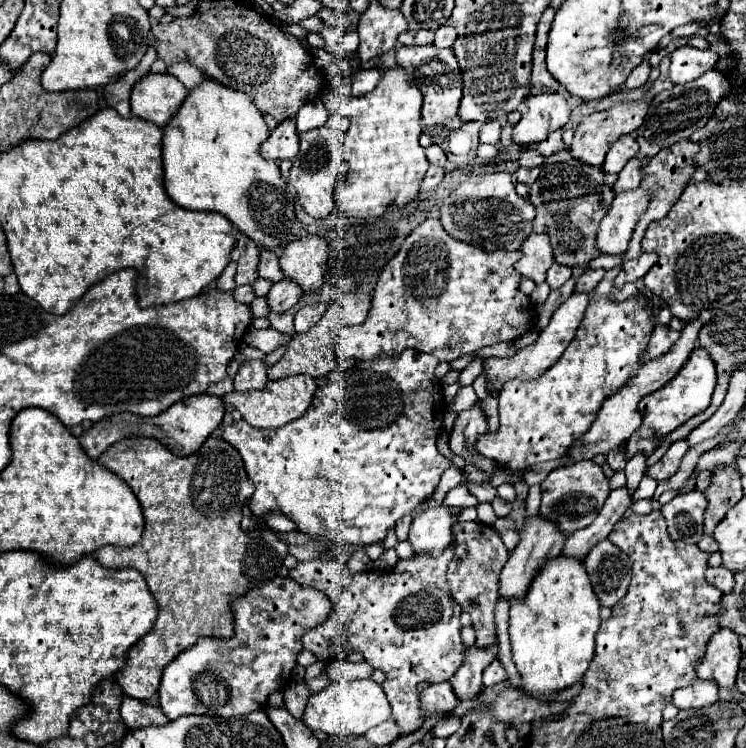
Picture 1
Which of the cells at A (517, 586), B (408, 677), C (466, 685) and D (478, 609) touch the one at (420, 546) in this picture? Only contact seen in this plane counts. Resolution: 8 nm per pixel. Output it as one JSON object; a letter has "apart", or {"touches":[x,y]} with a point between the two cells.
{"A":"apart","B":{"touches":[435,554]},"C":"apart","D":{"touches":[452,533]}}

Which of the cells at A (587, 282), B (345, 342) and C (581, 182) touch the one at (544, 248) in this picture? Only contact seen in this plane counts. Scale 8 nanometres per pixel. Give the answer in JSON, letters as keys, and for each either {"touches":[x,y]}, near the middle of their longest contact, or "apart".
{"A":"apart","B":{"touches":[516,262]},"C":{"touches":[549,242]}}

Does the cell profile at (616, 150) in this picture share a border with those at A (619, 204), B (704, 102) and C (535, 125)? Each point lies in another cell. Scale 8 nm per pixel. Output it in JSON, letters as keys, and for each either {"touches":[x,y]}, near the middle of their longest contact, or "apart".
{"A":"apart","B":{"touches":[633,157]},"C":"apart"}

